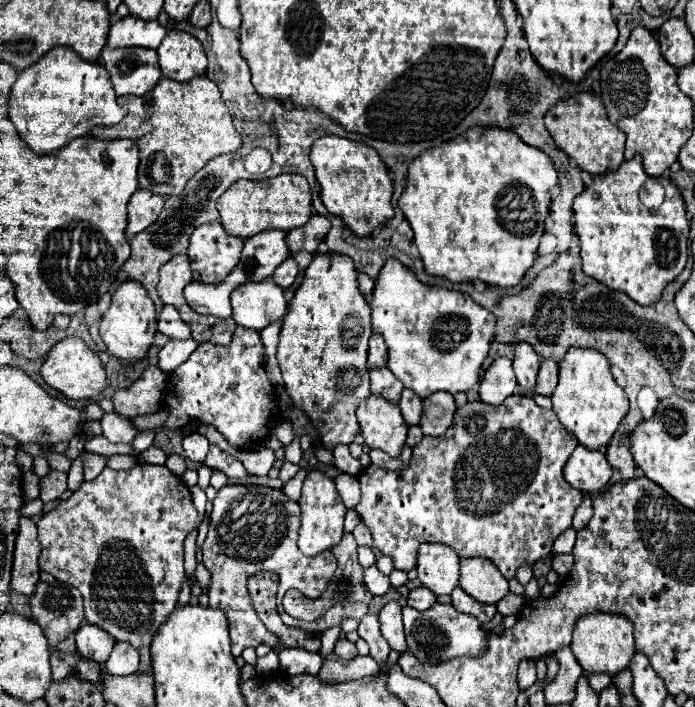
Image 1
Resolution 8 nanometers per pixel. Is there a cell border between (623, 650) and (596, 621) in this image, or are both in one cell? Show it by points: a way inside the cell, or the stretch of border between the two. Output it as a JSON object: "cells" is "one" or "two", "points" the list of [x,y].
{"cells":"one","points":[[620,651]]}

